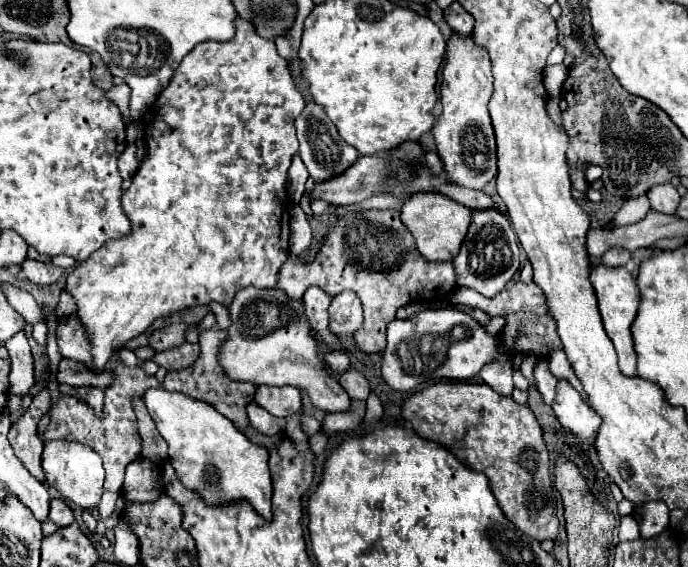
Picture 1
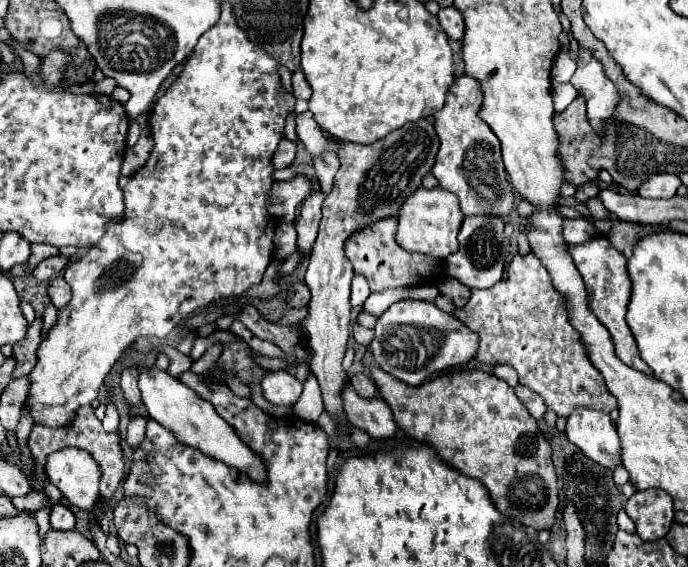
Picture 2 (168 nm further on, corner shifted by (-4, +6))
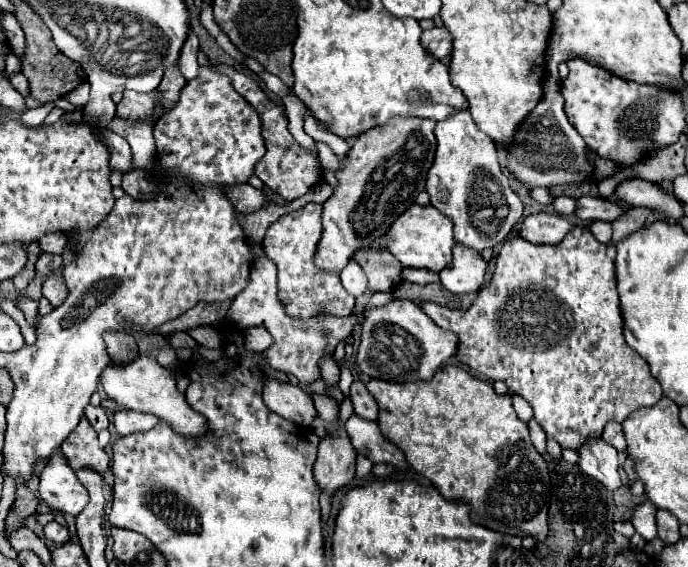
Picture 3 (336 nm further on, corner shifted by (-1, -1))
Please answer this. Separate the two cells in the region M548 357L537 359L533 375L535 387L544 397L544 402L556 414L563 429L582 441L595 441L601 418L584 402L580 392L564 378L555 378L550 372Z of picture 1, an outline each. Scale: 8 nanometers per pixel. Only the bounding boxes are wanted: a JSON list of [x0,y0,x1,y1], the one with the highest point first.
[[533,357,557,407],[551,378,602,441]]

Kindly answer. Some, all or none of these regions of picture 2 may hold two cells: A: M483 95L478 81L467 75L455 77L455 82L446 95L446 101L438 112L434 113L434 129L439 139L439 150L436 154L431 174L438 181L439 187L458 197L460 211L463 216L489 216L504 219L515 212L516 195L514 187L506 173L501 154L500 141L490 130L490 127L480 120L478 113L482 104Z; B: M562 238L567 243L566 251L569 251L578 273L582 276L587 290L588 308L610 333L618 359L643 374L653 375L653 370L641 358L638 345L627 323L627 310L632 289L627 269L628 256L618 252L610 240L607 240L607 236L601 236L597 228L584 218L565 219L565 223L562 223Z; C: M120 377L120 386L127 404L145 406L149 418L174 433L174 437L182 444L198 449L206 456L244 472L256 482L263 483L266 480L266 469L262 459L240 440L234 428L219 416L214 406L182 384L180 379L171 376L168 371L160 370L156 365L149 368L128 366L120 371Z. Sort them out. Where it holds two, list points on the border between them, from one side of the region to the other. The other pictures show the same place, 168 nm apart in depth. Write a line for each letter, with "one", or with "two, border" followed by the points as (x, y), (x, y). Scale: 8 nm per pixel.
A: one
B: two, border (600, 235), (582, 243), (567, 243)
C: two, border (139, 367), (137, 387), (143, 405)

